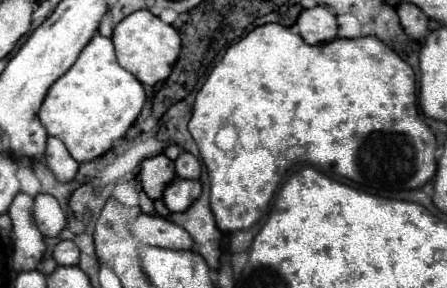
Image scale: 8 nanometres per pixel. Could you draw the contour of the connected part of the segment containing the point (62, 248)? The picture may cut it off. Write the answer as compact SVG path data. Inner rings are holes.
M59 241L53 249L53 257L59 265L77 265L79 251L73 241Z

